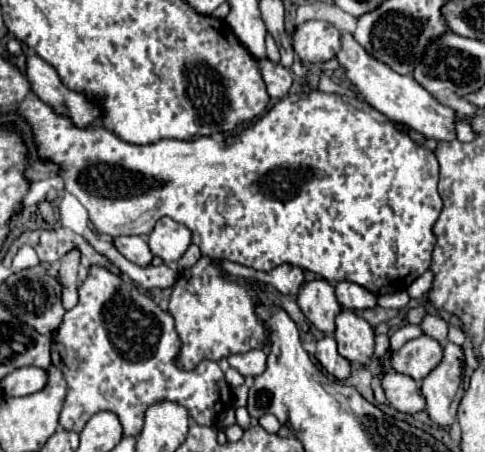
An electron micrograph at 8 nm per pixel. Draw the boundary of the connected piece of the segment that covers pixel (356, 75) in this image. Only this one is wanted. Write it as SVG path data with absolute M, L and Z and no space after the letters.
M351 33L341 35L341 49L335 55L339 65L345 69L347 79L357 87L357 91L363 95L363 99L375 107L379 113L389 117L395 123L401 123L409 129L415 129L423 133L425 137L437 139L437 141L453 141L455 139L455 111L451 107L441 105L427 93L411 75L399 75L395 73L387 63L371 57L355 39Z

